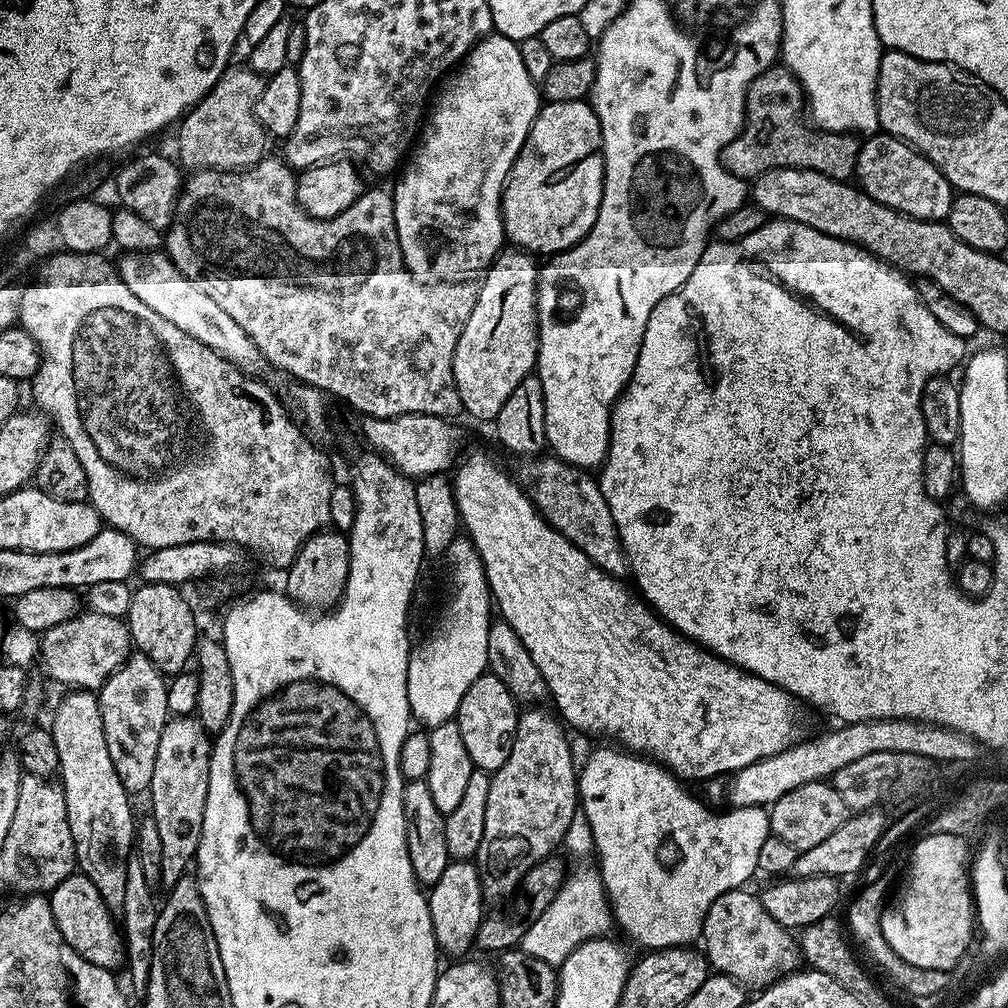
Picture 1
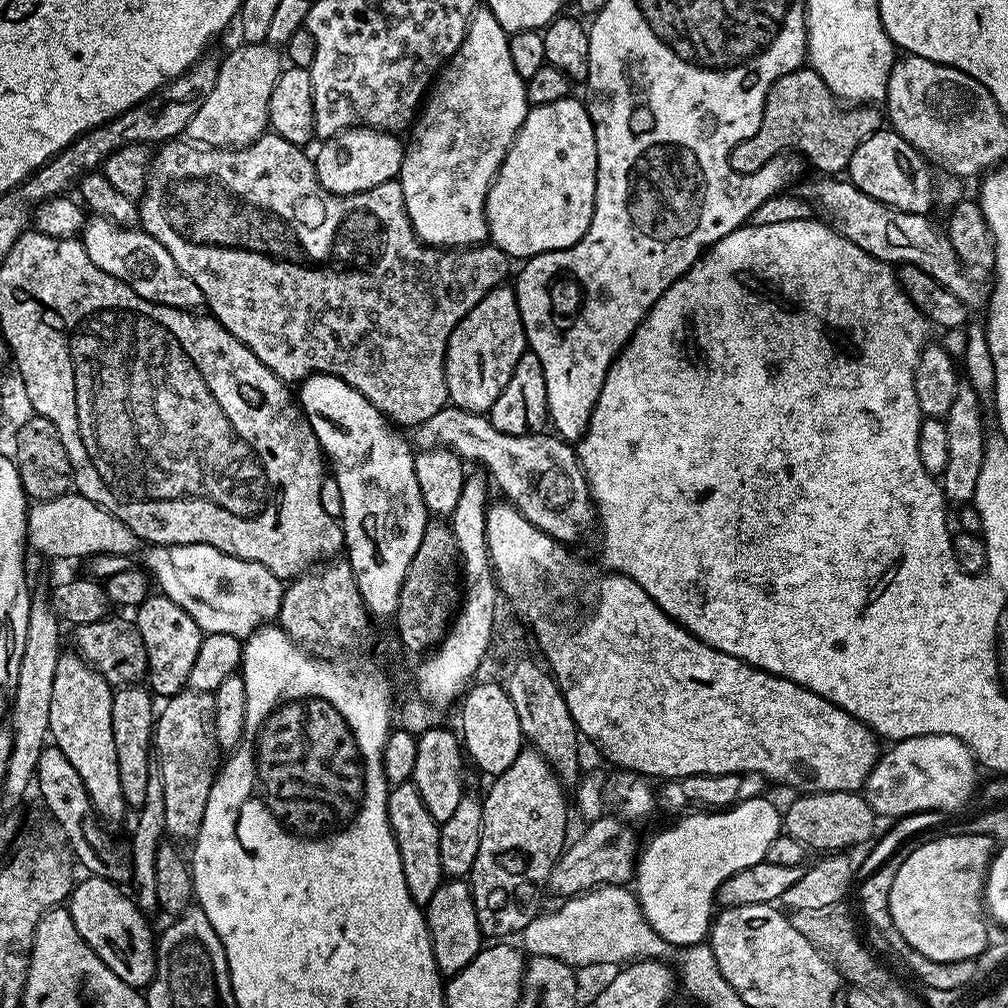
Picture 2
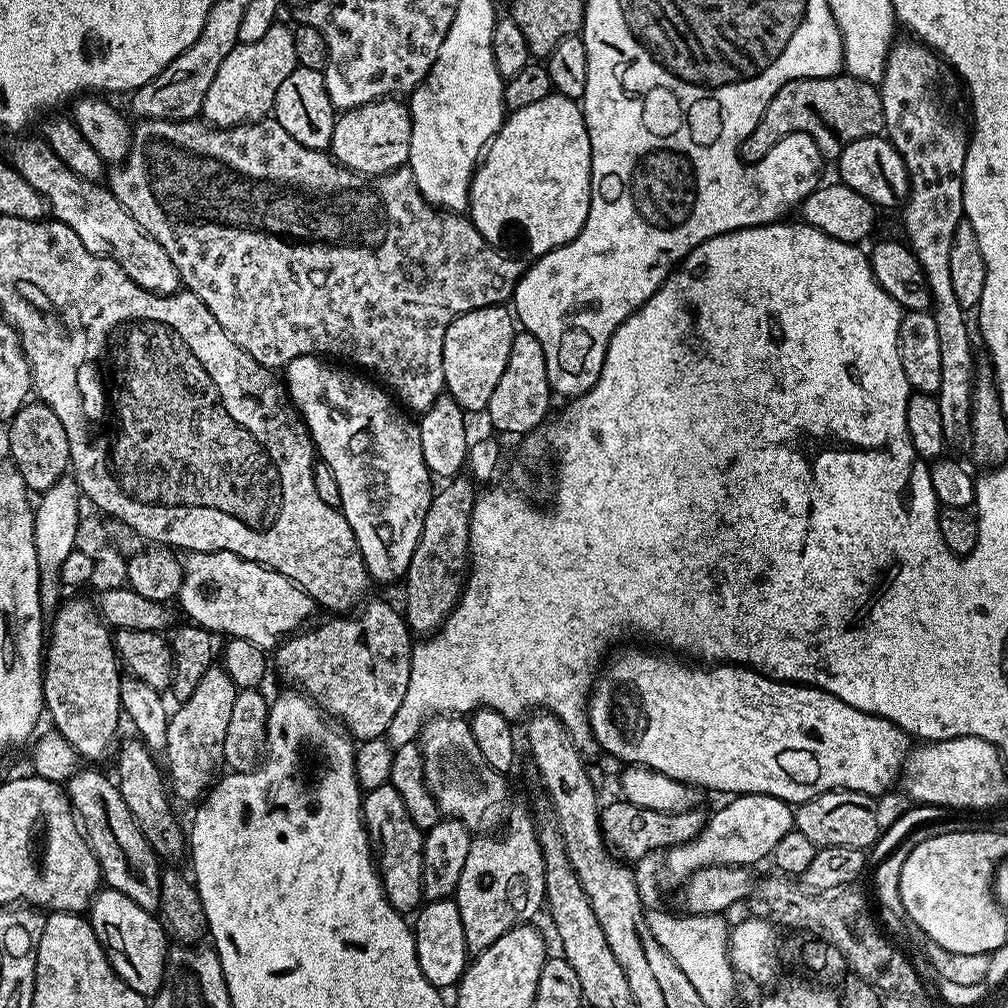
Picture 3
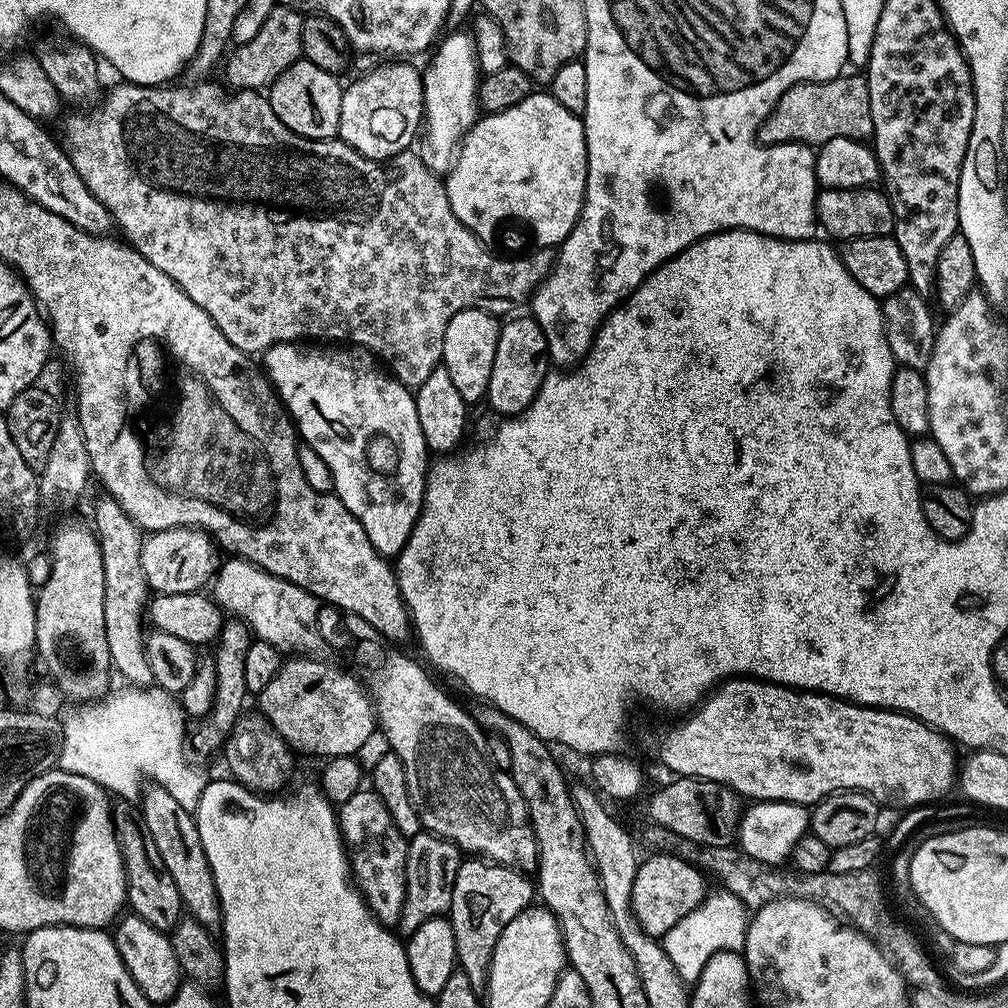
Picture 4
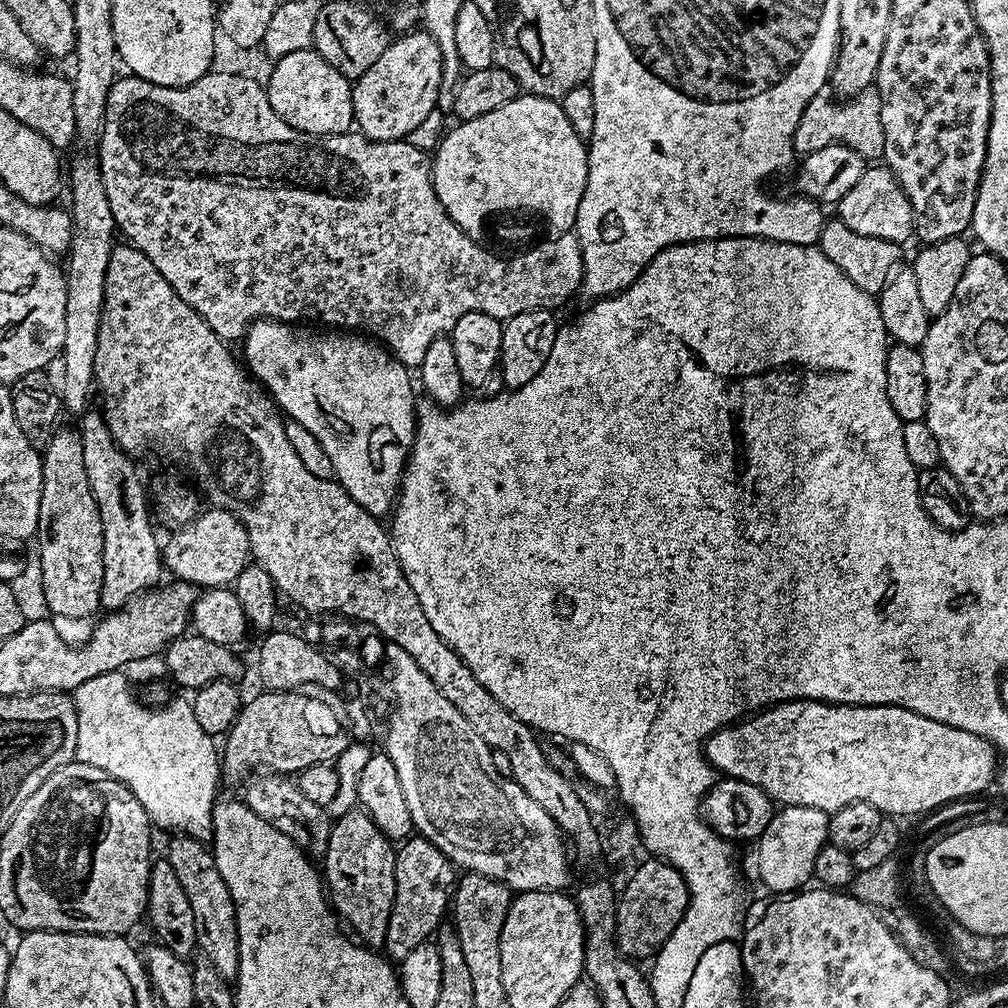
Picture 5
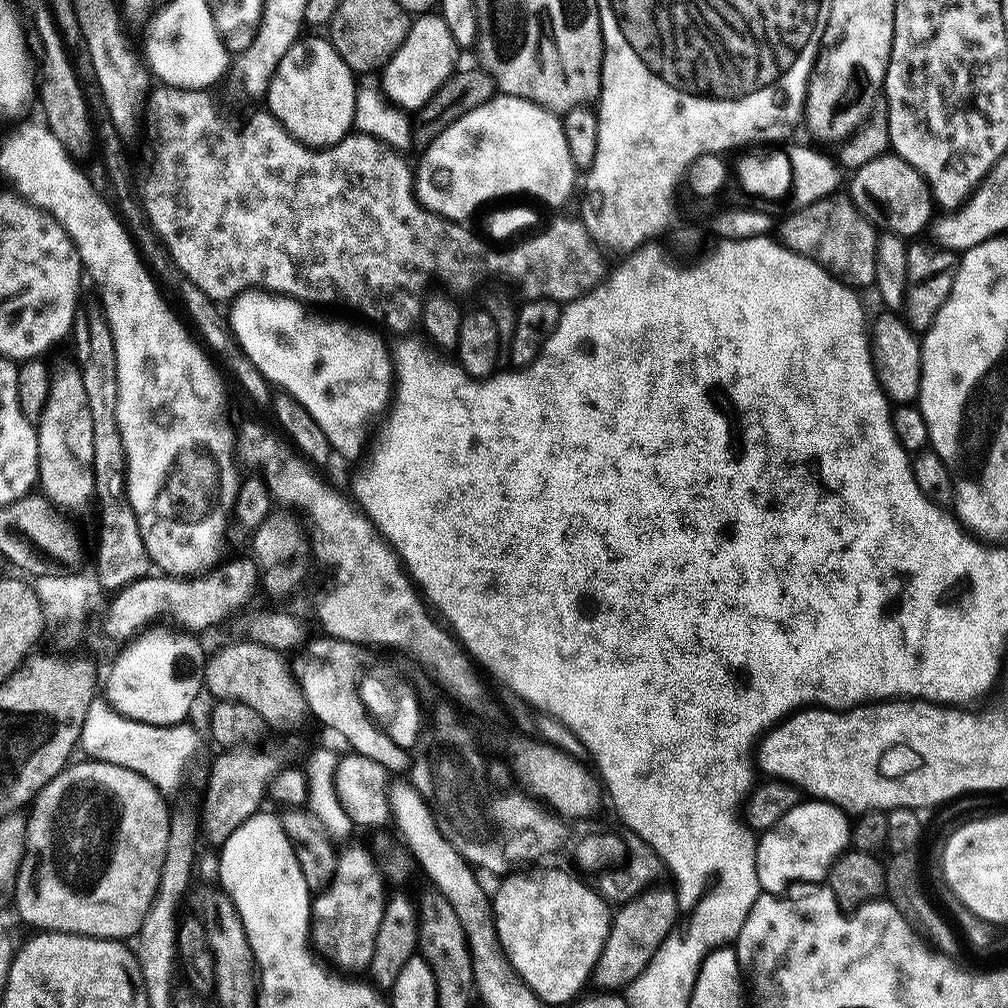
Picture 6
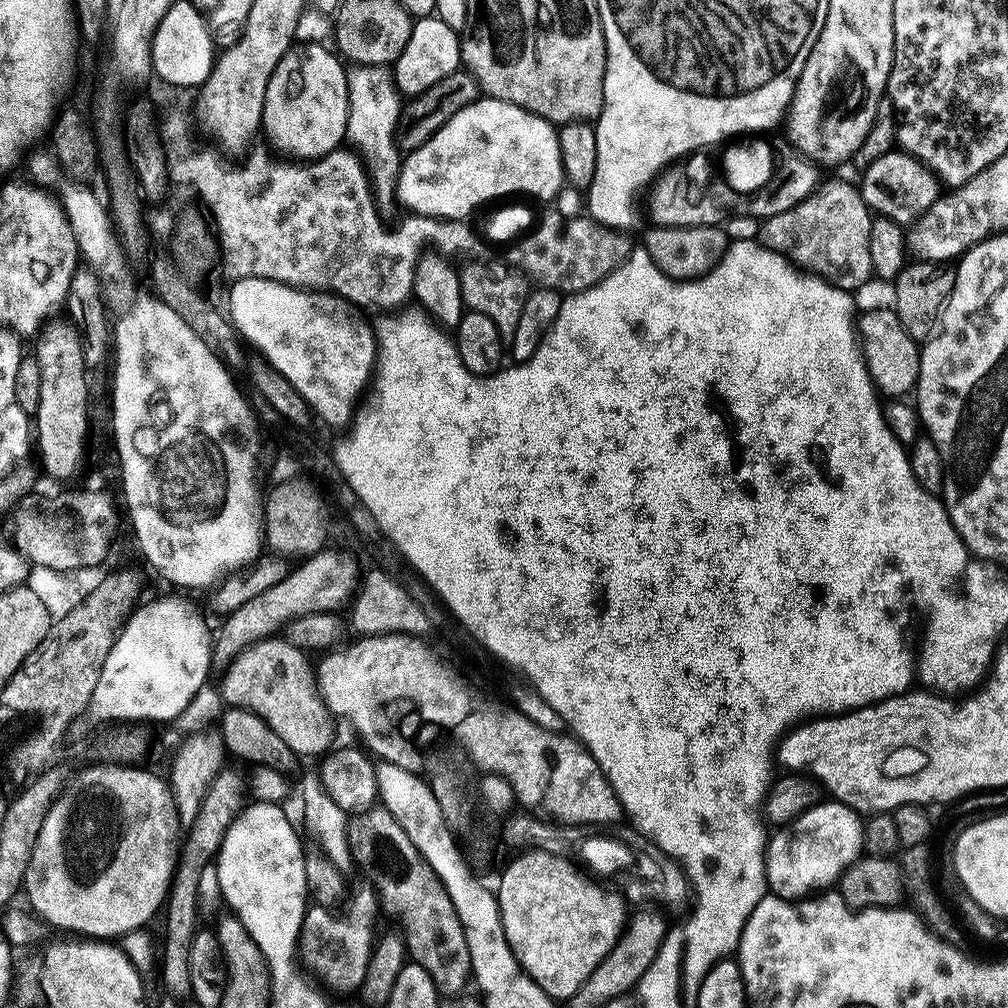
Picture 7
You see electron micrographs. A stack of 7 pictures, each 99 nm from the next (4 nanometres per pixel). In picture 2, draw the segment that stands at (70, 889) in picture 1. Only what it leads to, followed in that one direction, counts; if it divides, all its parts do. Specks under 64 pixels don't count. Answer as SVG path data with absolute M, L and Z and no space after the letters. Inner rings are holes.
M86 876L86 879L81 883L79 881L69 893L66 907L84 944L89 946L96 956L102 959L103 964L112 970L116 977L122 979L122 982L131 988L142 990L148 986L156 972L154 932L152 936L143 911L138 909L128 894L127 896L122 894L119 888L121 887L115 881L100 876Z

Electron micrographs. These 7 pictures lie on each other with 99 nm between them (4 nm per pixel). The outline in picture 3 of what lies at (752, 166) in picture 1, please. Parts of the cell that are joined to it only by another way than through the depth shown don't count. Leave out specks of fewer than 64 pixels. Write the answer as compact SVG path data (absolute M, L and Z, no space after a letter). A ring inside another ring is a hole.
M847 74L786 82L786 86L770 98L758 126L740 143L738 155L745 164L756 164L781 147L783 136L792 136L795 132L809 136L822 155L832 158L839 157L840 152L858 138L879 137L884 132L879 87Z

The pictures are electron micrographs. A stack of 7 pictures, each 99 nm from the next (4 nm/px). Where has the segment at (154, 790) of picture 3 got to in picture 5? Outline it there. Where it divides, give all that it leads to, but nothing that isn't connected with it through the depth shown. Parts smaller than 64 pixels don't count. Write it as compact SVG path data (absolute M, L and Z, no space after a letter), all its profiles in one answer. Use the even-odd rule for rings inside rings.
M176 834L168 844L166 859L178 874L178 886L186 890L190 907L194 910L197 949L215 966L223 980L232 982L240 971L240 943L236 933L236 904L216 865L209 845L188 835Z

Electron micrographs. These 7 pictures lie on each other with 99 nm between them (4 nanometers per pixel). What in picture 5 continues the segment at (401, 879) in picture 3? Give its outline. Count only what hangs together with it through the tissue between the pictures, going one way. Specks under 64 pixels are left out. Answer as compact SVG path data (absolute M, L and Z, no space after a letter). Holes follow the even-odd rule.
M353 810L333 823L322 864L326 899L339 923L359 943L373 950L379 949L386 938L386 922L390 922L390 906L394 902L396 854L393 841L384 835L367 812Z

